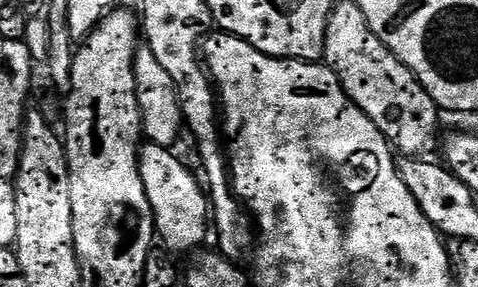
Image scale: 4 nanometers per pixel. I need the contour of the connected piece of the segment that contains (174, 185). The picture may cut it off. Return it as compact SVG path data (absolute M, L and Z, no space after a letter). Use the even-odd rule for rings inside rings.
M142 145L141 175L143 188L147 192L147 200L153 209L155 234L163 241L164 249L174 255L188 255L196 251L197 246L211 230L211 203L204 185L173 155L174 151L167 146ZM197 246L197 247L196 247ZM189 250L189 251L188 251Z

